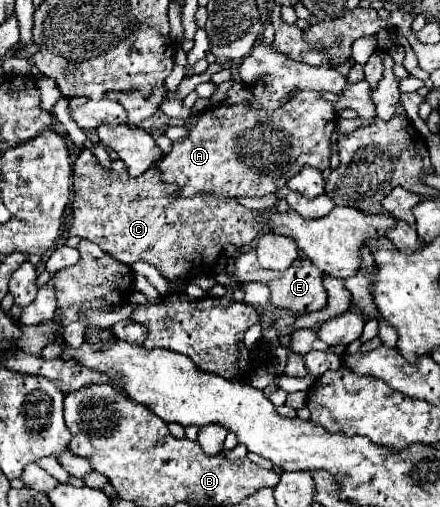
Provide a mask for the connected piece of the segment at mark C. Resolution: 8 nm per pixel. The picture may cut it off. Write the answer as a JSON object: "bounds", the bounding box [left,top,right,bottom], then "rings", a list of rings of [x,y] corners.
{"bounds":[70,147,262,281],"rings":[[[86,147],[80,151],[74,162],[74,174],[72,175],[72,179],[75,197],[74,201],[72,201],[74,217],[72,217],[72,225],[70,225],[70,235],[78,235],[78,237],[82,237],[82,239],[88,239],[88,241],[98,243],[102,251],[106,251],[108,255],[112,255],[114,259],[118,259],[118,261],[122,261],[122,263],[146,261],[146,263],[154,265],[154,267],[160,271],[160,275],[162,275],[164,279],[168,279],[168,281],[194,279],[194,277],[198,277],[198,275],[214,275],[214,263],[216,263],[216,261],[220,259],[220,255],[224,253],[226,245],[234,243],[236,247],[248,247],[248,245],[260,235],[260,231],[262,231],[262,217],[260,217],[260,213],[242,207],[242,205],[240,205],[238,201],[234,201],[234,199],[218,199],[218,197],[210,197],[210,195],[206,195],[206,193],[194,195],[194,197],[188,197],[188,199],[186,199],[186,197],[172,197],[176,191],[174,191],[172,185],[168,185],[168,183],[164,183],[164,181],[160,179],[160,171],[158,171],[158,169],[148,169],[144,175],[132,179],[132,177],[128,175],[128,171],[126,171],[126,167],[124,167],[122,161],[114,161],[112,167],[106,169],[98,162],[92,152],[89,149],[86,149]]]}

